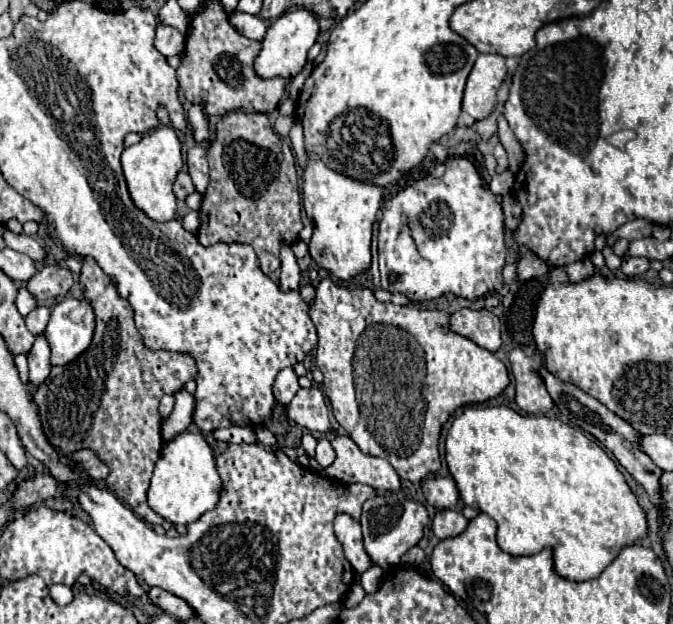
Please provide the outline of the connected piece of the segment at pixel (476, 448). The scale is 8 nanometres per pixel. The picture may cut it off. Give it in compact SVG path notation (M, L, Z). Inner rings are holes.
M466 407L464 413L460 417L454 419L450 431L448 431L448 437L446 437L446 463L448 463L448 469L458 485L458 491L460 491L460 499L472 507L472 509L478 509L482 513L488 513L496 523L498 523L498 545L502 551L510 553L510 555L520 555L520 557L526 557L526 555L536 555L540 553L542 549L550 547L554 549L554 555L560 557L560 577L568 579L568 581L588 581L588 579L596 579L610 563L612 559L616 559L616 555L632 545L632 543L638 543L640 539L644 539L648 535L648 519L646 519L646 513L644 509L640 507L636 495L632 493L630 485L626 483L624 475L618 471L616 463L610 459L610 455L594 441L590 441L580 429L574 429L570 427L568 423L560 421L560 419L550 419L550 417L544 417L544 415L524 415L524 413L516 413L508 407Z

